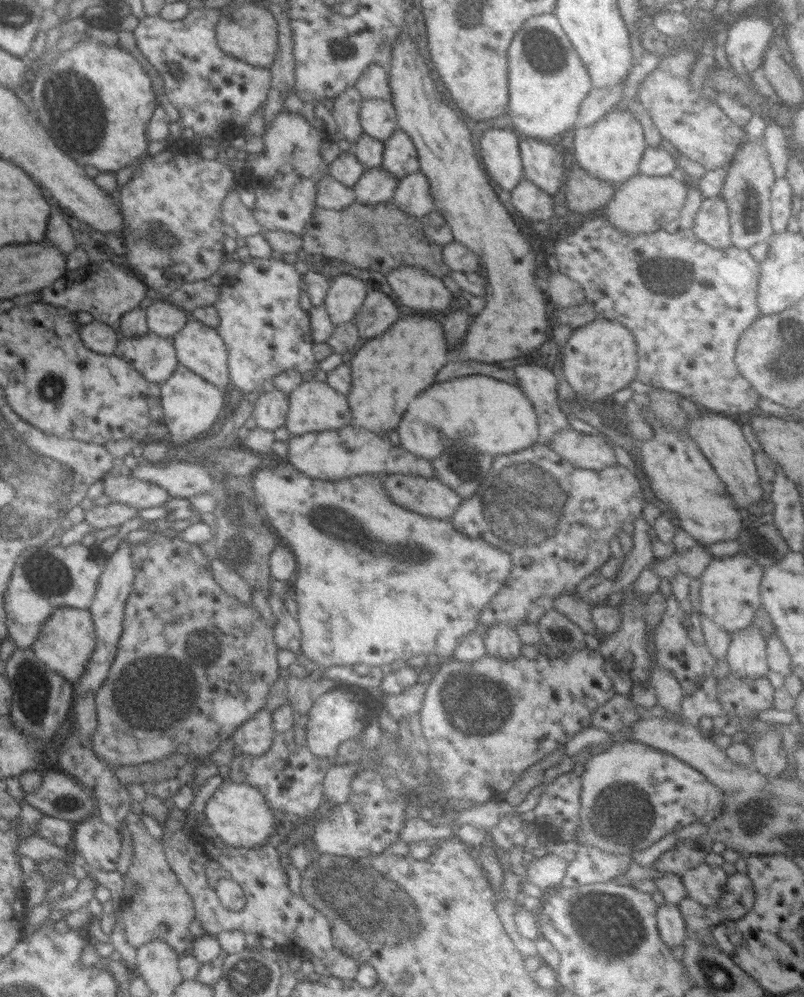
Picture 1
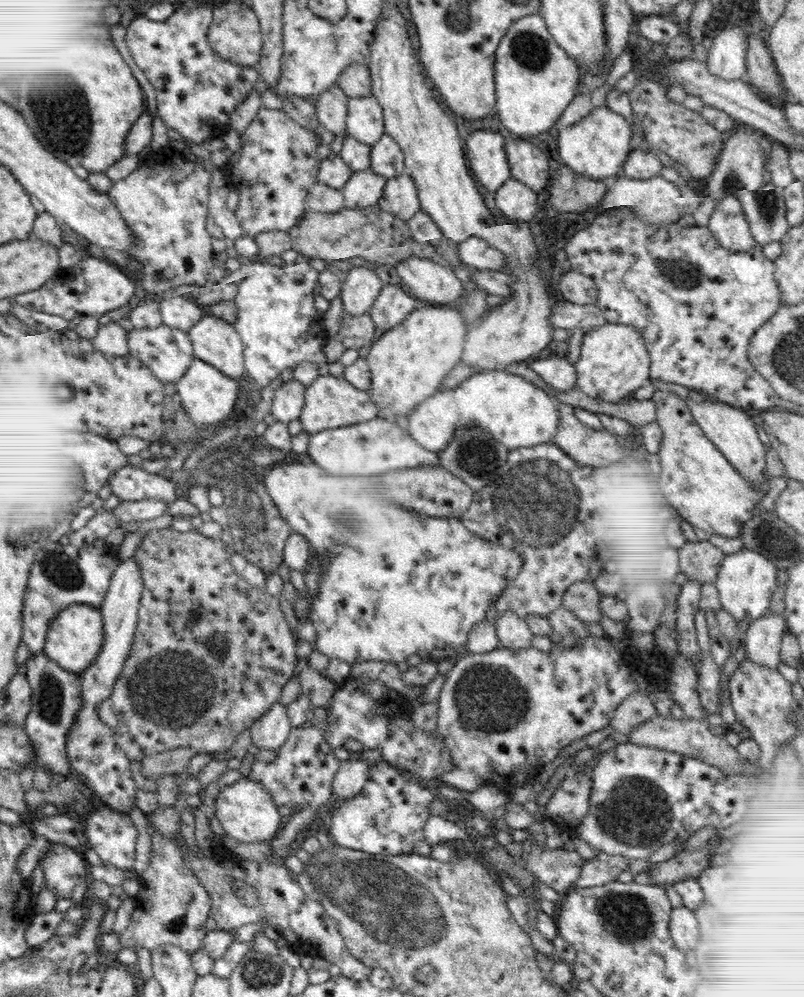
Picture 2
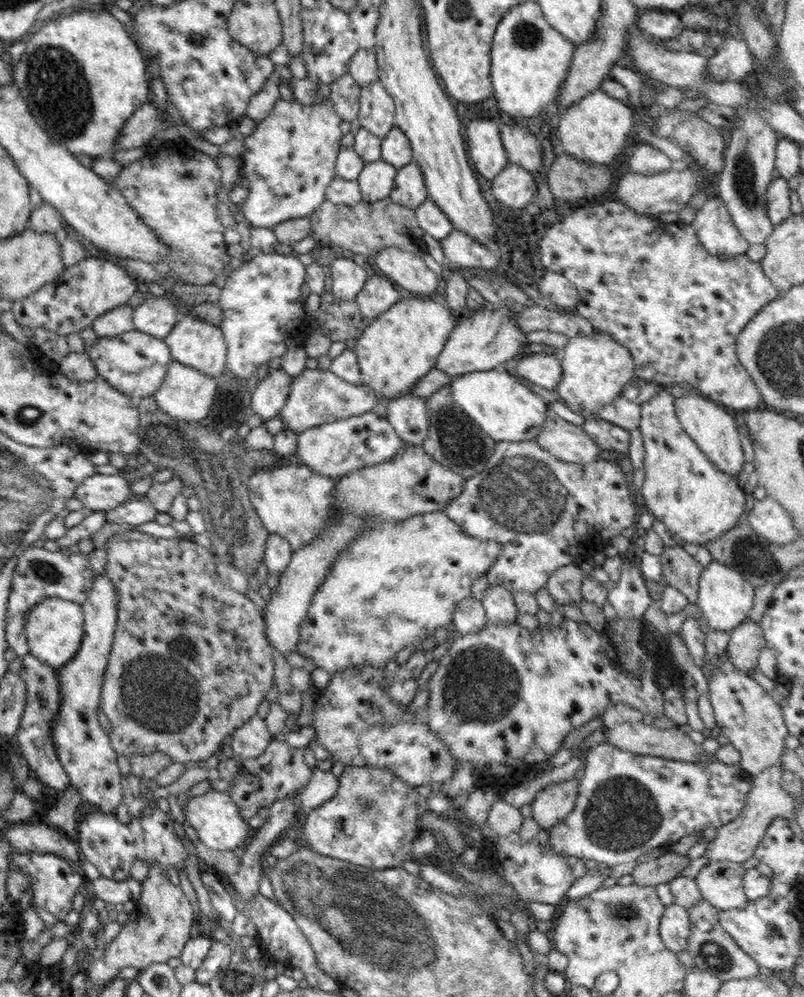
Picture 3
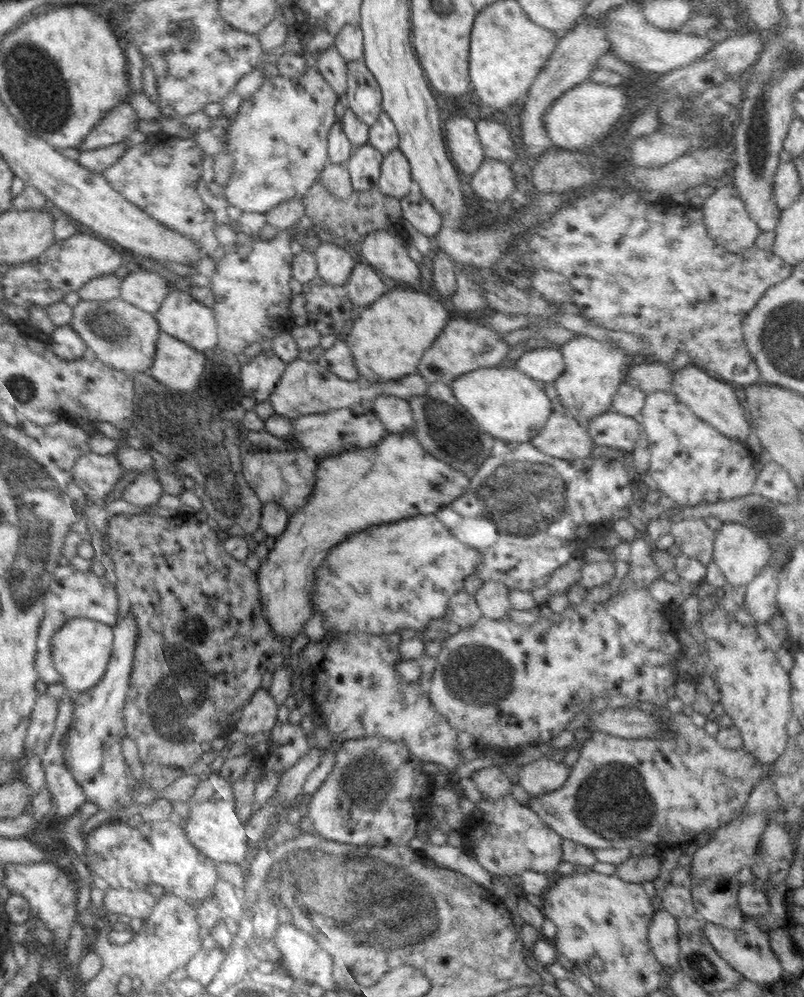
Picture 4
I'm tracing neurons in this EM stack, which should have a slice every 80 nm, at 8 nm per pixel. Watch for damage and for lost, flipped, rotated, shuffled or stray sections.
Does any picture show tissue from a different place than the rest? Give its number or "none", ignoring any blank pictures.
none

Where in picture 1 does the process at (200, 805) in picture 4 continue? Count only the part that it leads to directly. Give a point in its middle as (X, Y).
(240, 814)

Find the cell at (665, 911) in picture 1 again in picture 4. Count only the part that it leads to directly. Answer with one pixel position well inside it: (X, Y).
(663, 934)

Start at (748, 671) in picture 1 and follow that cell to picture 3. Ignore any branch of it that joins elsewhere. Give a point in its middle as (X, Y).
(747, 640)

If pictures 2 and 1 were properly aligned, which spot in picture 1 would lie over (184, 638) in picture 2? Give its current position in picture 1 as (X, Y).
(170, 641)

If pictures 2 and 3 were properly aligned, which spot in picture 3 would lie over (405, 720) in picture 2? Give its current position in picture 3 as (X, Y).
(386, 726)

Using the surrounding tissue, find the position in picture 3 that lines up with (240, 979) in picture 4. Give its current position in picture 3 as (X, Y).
(226, 963)

